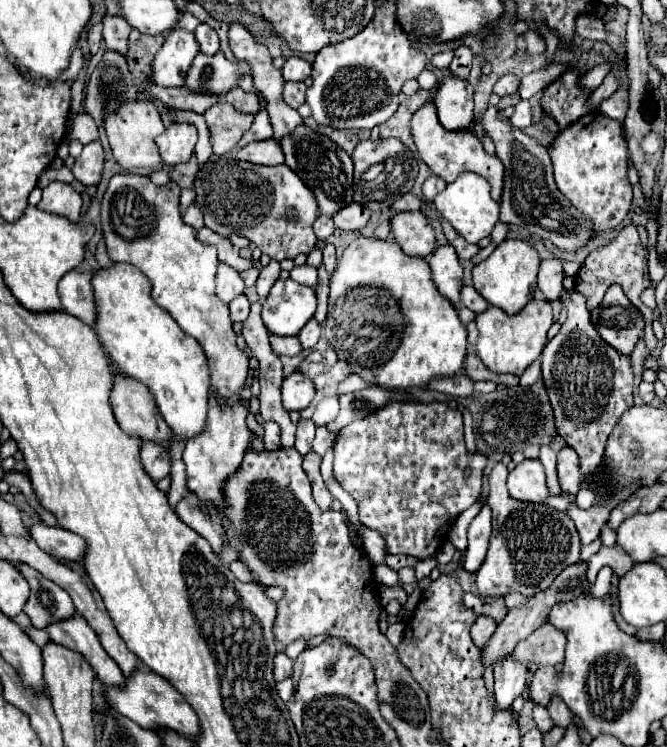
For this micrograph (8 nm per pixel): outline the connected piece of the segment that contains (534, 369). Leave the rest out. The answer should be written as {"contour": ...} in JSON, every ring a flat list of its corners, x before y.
{"contour":[[535,360,535,362,523,372,519,384,521,384,521,386,529,386,529,384,535,384,539,378,541,378,541,364,539,364,539,360]]}

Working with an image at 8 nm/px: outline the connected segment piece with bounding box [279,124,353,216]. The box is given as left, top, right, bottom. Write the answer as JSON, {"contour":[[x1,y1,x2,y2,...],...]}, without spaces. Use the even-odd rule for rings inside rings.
{"contour":[[301,124,301,128,293,132,293,136,285,136,285,140,281,140,279,144,285,152,285,164,313,190,321,214,333,216,353,202,351,156,343,148,339,148,333,140,329,140,325,134,317,130,311,130,307,124]]}

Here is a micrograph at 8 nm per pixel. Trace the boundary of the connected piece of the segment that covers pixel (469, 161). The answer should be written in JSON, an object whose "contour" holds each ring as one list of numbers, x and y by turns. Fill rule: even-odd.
{"contour":[[427,102,423,108,419,108,413,118,411,118,411,132,413,132,413,142,417,146,419,158,431,168,435,176,441,176,445,182,453,182,461,172,475,172,491,184,491,198,495,202,501,200,501,184,503,184,503,164,497,160,497,156,489,156,483,150,483,144,473,132,449,132,441,128,437,120,437,108,435,104]]}

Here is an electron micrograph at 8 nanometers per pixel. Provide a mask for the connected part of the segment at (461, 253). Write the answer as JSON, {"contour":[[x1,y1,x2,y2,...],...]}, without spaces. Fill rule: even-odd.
{"contour":[[443,220,443,232,445,232,445,236,447,236,449,244,455,248,457,256,459,256,459,258,463,258,463,260,471,260,471,258,481,250,481,248,479,248,479,244,469,244,467,240,463,240,447,220]]}

